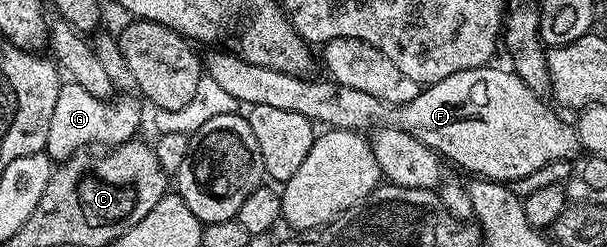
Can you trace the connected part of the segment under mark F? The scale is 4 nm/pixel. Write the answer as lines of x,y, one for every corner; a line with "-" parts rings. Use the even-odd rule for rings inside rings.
215,52
208,56
206,55
204,61
204,69
206,75
215,81
215,84
218,84
226,92
230,93
231,96
234,96
239,104
245,106
258,106
259,104
272,105
274,108
286,109
288,111
299,112
300,115
307,116
309,119
313,120
316,123
331,127
332,129
340,130
356,130
358,132
363,132
366,130
371,130
374,128
385,129
387,127
393,127
399,131
405,131
409,135
413,136
415,139
418,139
421,143
427,144
428,147
431,147
432,150
436,151
440,157
443,157
446,161
447,159
451,160
453,163
461,166
463,169
473,172
475,176
488,178
489,181
498,181
502,184
512,184
519,179
522,179
523,176
529,176
538,168
543,168
544,164
549,162
562,162
562,161
574,161
576,155
580,155
581,142
578,140
578,134
576,127
569,121
565,122
561,117
557,116
551,109
547,108
543,101
544,99
540,98
540,95
534,93
533,90
527,88
527,84
523,83
523,80
518,77
512,69
505,68
495,68
496,65
490,64
488,66
480,66
475,69
464,69
463,72
455,72
452,76
447,76
446,79
430,83
426,85
416,96
415,100
411,100
407,105
393,105
391,106
389,102
381,101
375,96
370,96
365,92
359,92
357,89
347,88
346,86
340,86
332,80
323,78
321,82
309,82
310,79
301,77
300,75
289,74
285,72
279,72
277,69
263,68
261,65
253,65
250,62
245,62
241,59
240,55
230,52
227,54
225,52

